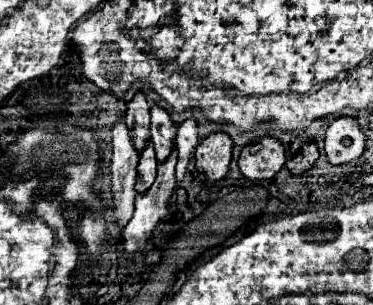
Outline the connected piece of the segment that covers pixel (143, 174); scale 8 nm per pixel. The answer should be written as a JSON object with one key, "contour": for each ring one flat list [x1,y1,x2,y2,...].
{"contour":[[147,141,143,153,139,155,139,165,137,165,137,193,145,193,151,183,155,181,155,169,157,169,157,159,155,159,155,147,151,141]]}

